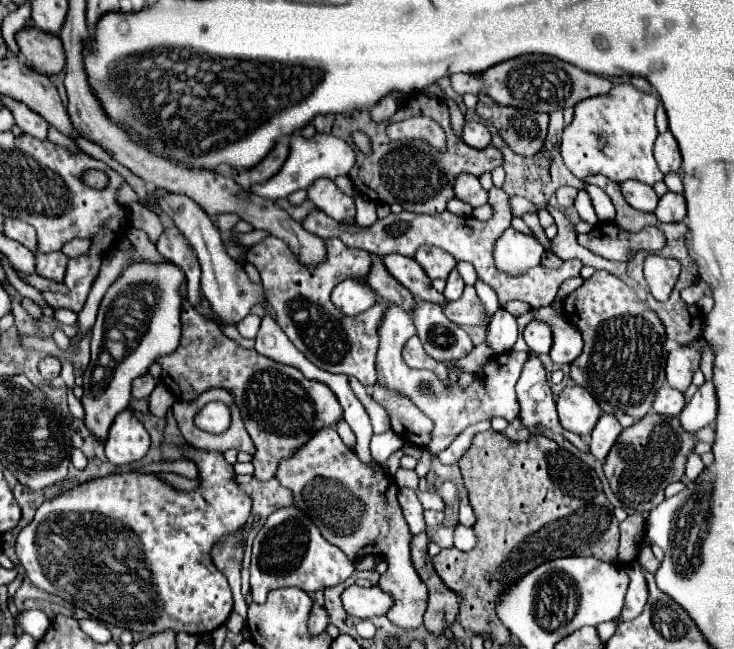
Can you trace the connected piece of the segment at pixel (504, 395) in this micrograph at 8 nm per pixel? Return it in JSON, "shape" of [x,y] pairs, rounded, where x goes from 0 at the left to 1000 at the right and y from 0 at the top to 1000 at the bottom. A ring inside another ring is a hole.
{"shape":[[[526,468],[523,490],[518,493],[518,508],[515,508],[518,533],[515,533],[515,545],[512,545],[512,570],[515,570],[518,592],[526,592],[529,598],[550,604],[591,650],[589,681],[583,684],[583,693],[589,700],[597,700],[599,693],[610,690],[616,684],[616,678],[621,675],[621,669],[627,669],[627,663],[632,663],[654,647],[668,647],[673,641],[684,641],[692,650],[698,650],[700,644],[706,644],[708,626],[703,619],[700,595],[708,582],[708,570],[711,570],[714,558],[719,555],[719,542],[687,542],[687,545],[673,549],[657,570],[657,592],[659,592],[662,607],[646,607],[646,595],[627,598],[621,592],[621,579],[616,582],[616,601],[610,604],[610,598],[594,582],[591,573],[564,570],[550,561],[548,538],[550,530],[565,515],[567,507],[561,490],[545,471]]]}

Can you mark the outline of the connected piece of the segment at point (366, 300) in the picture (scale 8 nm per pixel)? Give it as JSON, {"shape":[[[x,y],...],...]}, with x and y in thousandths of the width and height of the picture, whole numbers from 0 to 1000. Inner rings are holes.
{"shape":[[[466,431],[452,447],[452,468],[471,487],[493,484],[512,468],[512,453],[504,441],[488,431]]]}

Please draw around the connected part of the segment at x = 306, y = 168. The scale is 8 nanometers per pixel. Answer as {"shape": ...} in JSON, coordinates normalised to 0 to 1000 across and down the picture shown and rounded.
{"shape":[[[431,203],[425,213],[414,213],[414,210],[398,206],[395,210],[395,225],[398,225],[398,231],[395,231],[392,250],[387,250],[384,262],[376,271],[371,271],[365,280],[343,287],[341,290],[343,299],[351,299],[351,302],[368,305],[368,308],[390,305],[401,293],[409,293],[409,290],[417,293],[433,274],[452,274],[455,277],[463,268],[474,268],[477,259],[485,250],[482,231],[469,216],[463,216],[463,213],[452,210],[452,206],[433,206]]]}

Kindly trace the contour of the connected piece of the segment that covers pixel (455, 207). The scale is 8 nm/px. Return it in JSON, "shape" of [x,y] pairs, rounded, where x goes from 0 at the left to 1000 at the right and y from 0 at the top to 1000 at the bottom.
{"shape":[[[616,305],[610,311],[610,327],[619,327],[624,333],[640,333],[643,330],[643,317],[635,314],[635,311],[629,311],[629,308],[624,308],[624,305]]]}

